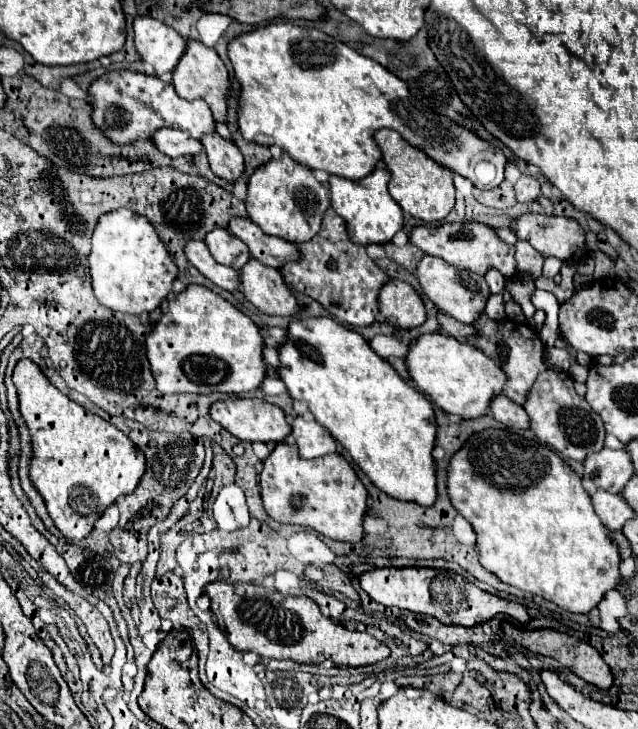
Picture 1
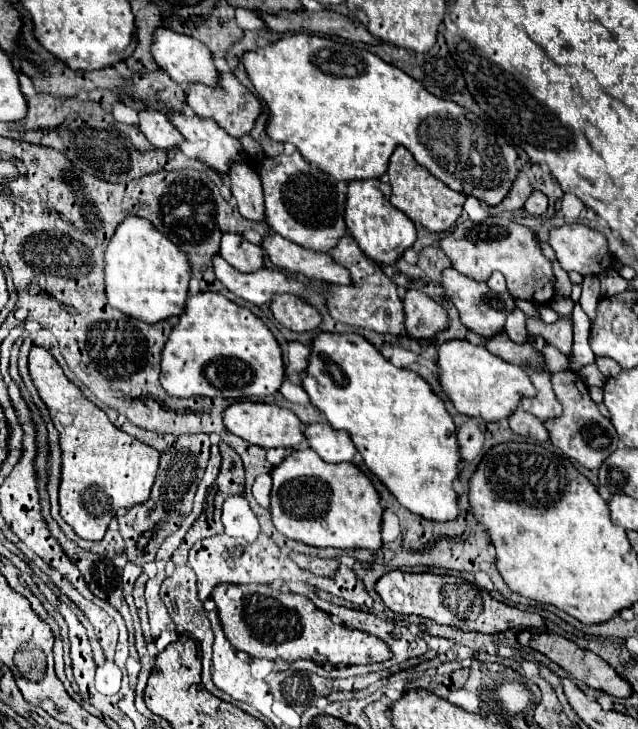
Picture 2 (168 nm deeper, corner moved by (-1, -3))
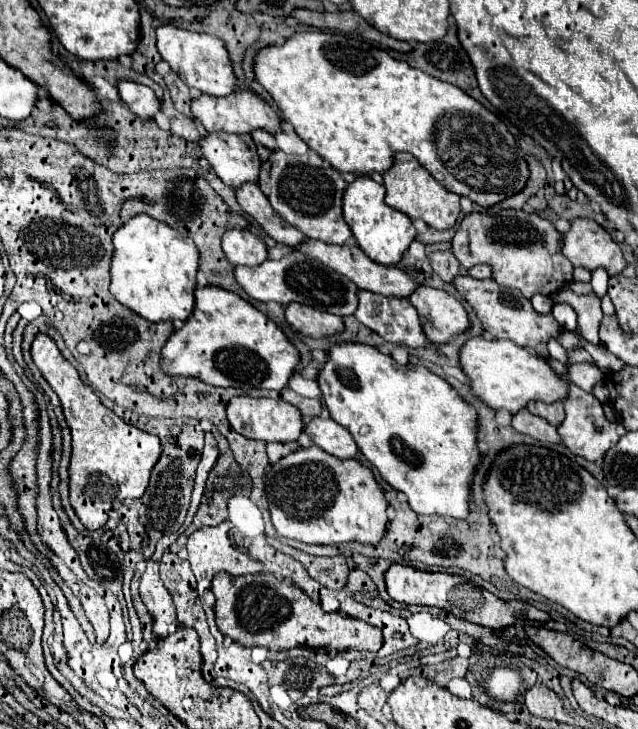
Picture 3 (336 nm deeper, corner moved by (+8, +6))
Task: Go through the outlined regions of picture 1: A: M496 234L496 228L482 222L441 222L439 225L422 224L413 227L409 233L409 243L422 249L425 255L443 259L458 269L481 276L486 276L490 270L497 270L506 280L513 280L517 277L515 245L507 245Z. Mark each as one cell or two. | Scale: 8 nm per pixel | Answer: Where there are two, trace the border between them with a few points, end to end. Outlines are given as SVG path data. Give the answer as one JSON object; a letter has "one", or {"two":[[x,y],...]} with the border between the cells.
{"A":"one"}

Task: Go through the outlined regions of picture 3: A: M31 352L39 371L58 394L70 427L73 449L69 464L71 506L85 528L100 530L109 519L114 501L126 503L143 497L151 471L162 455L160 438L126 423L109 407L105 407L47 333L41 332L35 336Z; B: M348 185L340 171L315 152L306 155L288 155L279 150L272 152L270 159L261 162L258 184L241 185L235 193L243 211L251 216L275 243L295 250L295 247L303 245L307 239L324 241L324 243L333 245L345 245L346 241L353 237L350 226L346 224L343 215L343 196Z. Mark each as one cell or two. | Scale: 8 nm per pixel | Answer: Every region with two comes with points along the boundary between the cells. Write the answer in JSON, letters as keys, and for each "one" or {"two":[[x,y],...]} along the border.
{"A":"one","B":{"two":[[257,184],[271,206],[289,224],[297,227],[307,238]]}}

